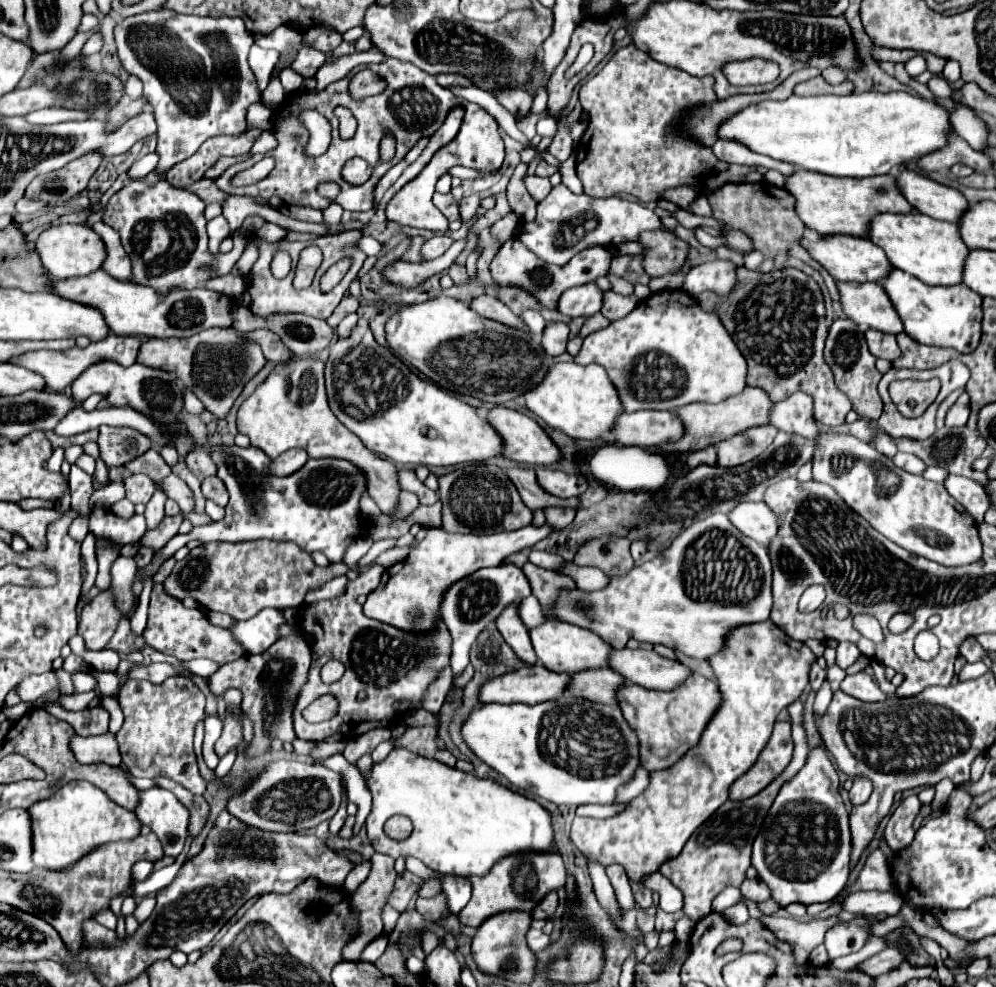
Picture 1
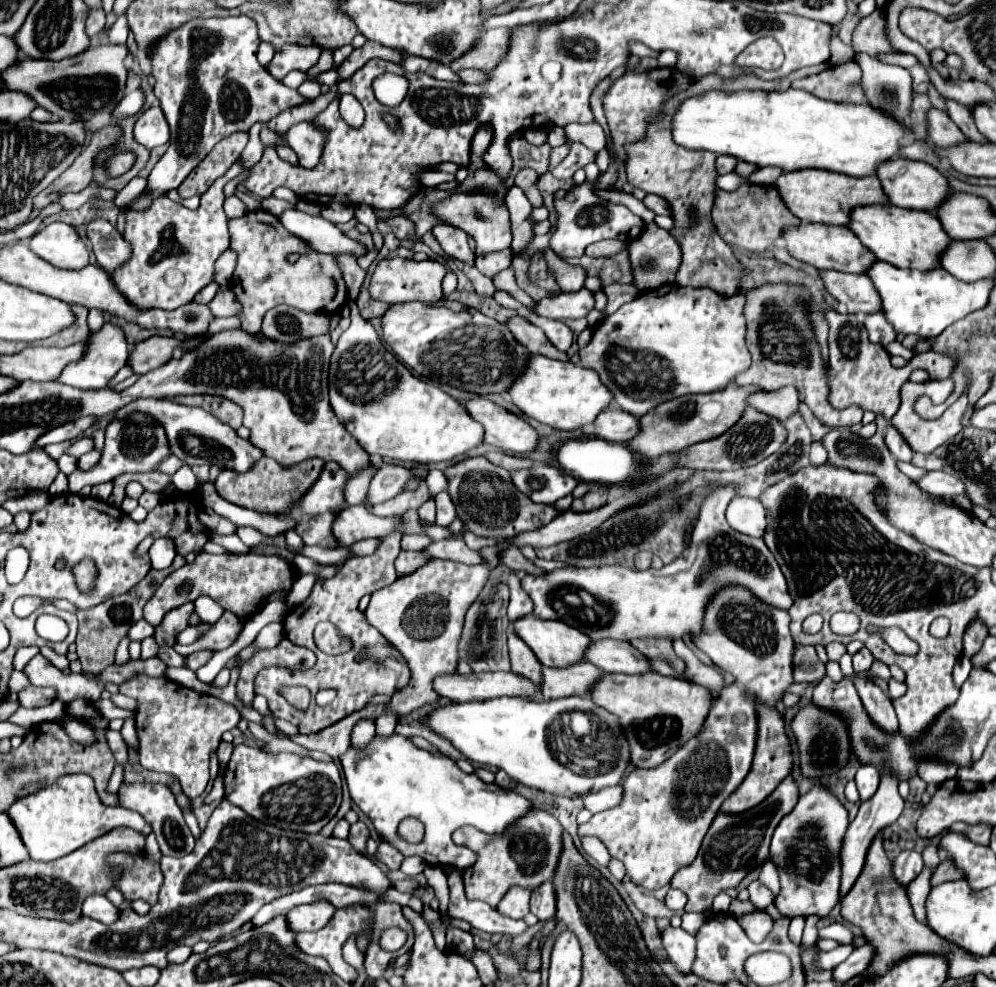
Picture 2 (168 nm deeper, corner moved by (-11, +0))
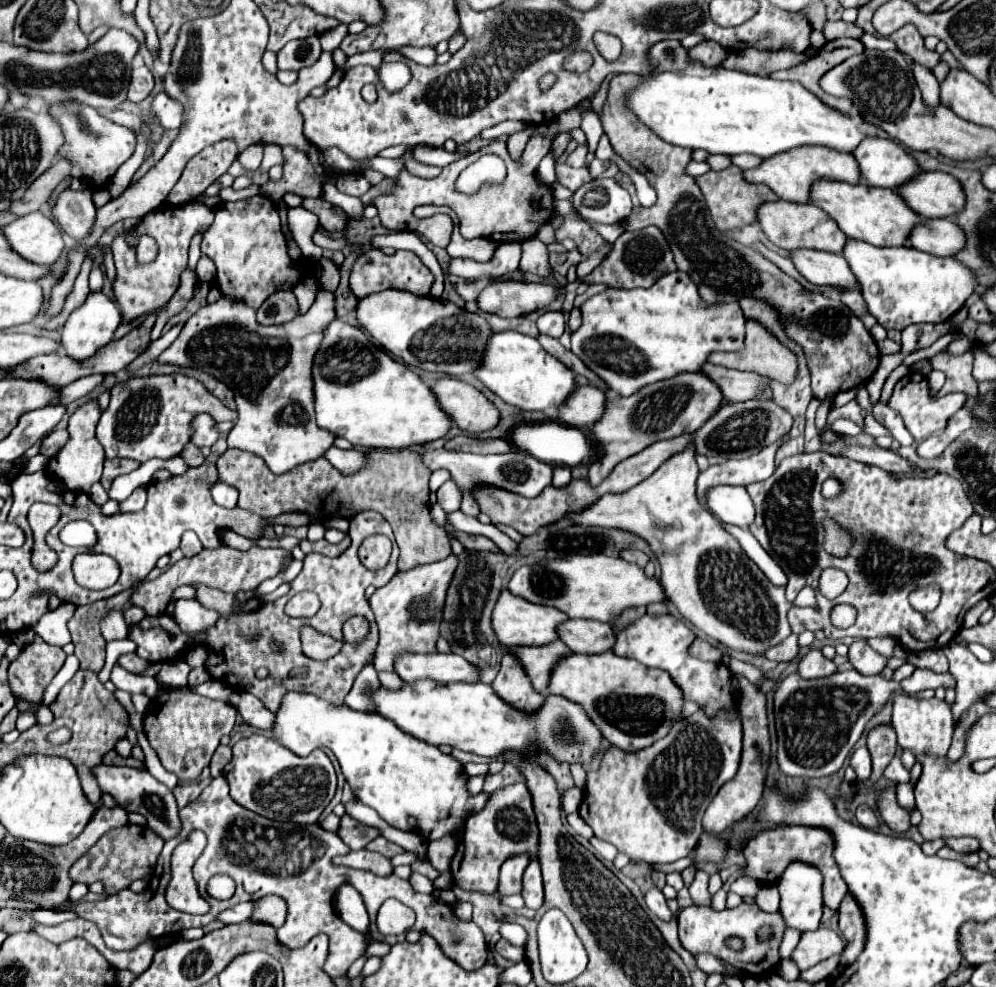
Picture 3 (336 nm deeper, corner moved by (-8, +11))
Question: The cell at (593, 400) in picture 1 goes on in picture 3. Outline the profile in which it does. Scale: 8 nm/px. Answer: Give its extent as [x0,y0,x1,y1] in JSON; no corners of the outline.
[474,331,576,411]

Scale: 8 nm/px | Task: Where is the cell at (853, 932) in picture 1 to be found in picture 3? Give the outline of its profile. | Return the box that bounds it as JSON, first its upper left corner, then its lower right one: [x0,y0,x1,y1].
[790,929,844,971]

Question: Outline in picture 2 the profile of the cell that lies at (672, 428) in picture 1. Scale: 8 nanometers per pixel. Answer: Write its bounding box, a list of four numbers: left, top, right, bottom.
[595,406,641,444]

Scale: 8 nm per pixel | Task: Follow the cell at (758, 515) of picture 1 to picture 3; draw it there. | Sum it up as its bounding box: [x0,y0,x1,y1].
[706,485,754,529]

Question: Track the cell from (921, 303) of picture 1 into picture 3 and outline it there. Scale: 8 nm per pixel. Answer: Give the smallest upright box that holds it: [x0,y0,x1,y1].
[842,239,978,329]

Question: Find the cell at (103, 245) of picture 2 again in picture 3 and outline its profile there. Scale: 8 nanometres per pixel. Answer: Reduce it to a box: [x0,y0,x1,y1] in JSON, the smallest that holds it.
[50,189,96,239]

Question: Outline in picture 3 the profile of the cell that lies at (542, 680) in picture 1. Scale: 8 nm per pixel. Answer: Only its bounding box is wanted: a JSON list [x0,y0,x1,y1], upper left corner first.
[394,653,480,683]

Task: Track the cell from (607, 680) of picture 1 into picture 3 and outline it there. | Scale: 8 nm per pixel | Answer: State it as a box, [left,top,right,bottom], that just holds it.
[502,641,570,695]

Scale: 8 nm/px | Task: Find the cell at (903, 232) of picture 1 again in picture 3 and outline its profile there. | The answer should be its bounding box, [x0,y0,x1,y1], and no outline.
[810,177,920,247]

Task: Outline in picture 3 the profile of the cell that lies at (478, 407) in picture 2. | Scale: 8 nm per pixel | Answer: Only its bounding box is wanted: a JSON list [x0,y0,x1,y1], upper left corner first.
[430,377,498,433]

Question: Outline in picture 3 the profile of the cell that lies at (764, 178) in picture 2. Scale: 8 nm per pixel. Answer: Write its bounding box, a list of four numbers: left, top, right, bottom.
[730,155,762,171]

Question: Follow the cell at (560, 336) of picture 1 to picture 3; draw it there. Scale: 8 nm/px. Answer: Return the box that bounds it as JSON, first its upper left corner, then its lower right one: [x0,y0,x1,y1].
[538,311,566,339]

